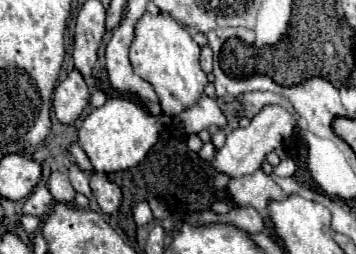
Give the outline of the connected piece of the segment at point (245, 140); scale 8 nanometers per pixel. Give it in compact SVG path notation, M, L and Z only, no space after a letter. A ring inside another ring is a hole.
M268 104L264 106L248 124L248 128L236 128L232 132L228 132L228 138L226 138L226 144L216 152L214 156L214 170L216 172L222 172L230 178L242 178L246 174L254 174L256 170L260 170L262 162L266 160L266 156L270 152L274 152L276 148L282 146L284 140L288 140L292 134L294 134L294 116L278 106L278 104Z

